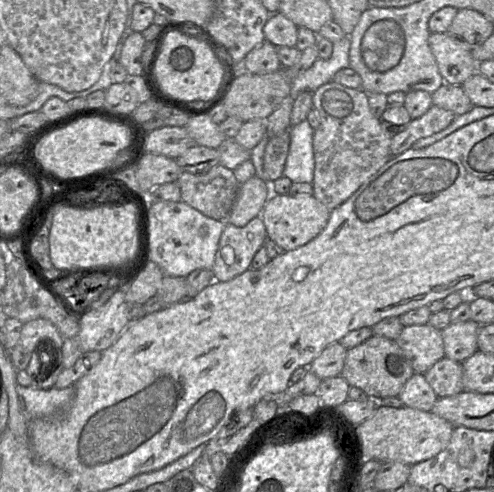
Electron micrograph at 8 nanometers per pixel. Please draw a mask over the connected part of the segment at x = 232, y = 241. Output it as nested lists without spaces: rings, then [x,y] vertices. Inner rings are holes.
[[[261,216],[244,227],[226,223],[221,234],[212,268],[216,281],[230,281],[246,270],[256,252],[264,245],[267,232]]]

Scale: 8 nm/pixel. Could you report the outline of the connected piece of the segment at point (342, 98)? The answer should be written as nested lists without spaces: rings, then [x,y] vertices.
[[[333,81],[323,84],[313,92],[313,108],[320,118],[320,126],[313,136],[313,195],[329,210],[344,203],[392,158],[392,135],[373,115],[368,99],[368,93],[362,88],[349,88]]]

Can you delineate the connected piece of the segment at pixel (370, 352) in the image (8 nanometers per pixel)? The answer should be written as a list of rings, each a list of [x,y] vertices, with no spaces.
[[[373,335],[363,343],[347,349],[341,375],[351,386],[365,391],[369,396],[397,396],[415,370],[411,359],[396,340]]]

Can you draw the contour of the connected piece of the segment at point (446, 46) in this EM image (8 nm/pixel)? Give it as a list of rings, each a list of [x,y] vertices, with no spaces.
[[[447,32],[431,33],[428,42],[444,83],[461,85],[477,73],[478,63],[464,42]]]

